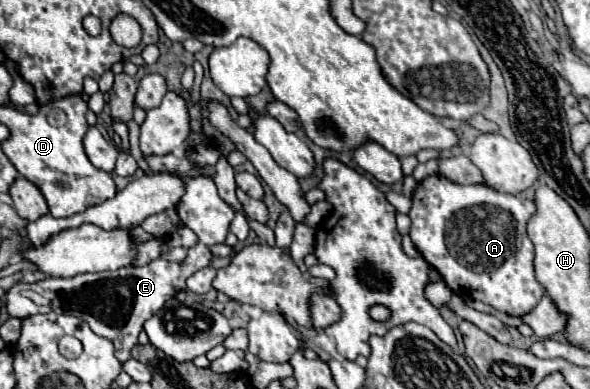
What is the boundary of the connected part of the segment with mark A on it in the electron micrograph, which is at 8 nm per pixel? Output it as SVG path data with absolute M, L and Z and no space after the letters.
M431 175L423 179L413 193L409 235L425 261L441 273L443 281L455 295L463 297L465 291L467 299L479 299L499 311L521 317L529 313L543 297L543 287L535 279L533 271L533 243L525 231L527 221L535 215L535 211L535 203L529 199L519 199L487 185L457 185L445 177Z

